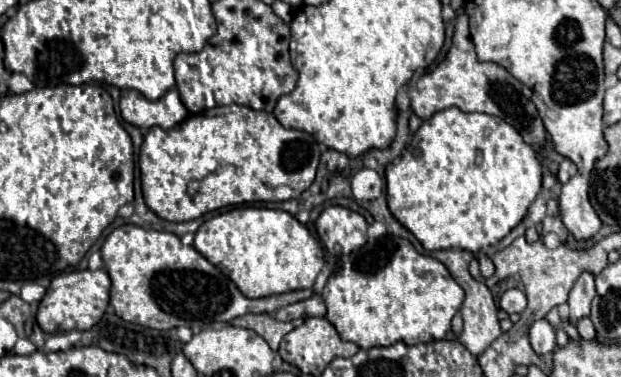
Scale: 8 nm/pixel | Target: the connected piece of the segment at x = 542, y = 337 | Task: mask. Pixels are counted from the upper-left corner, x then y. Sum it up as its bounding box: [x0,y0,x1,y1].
[529,319,557,355]

